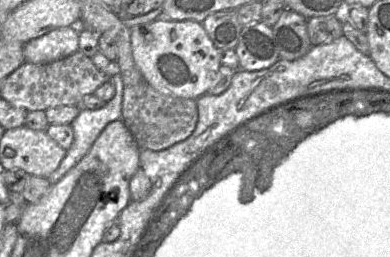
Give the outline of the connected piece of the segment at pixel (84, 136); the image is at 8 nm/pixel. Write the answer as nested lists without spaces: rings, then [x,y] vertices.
[[[118,78],[110,79],[115,86],[115,95],[99,109],[81,108],[72,121],[73,142],[59,167],[49,176],[51,185],[57,183],[91,149],[103,129],[111,122],[122,117],[123,82]]]

